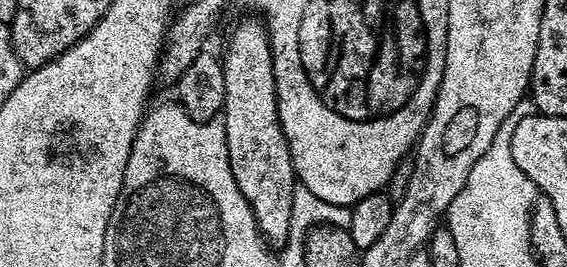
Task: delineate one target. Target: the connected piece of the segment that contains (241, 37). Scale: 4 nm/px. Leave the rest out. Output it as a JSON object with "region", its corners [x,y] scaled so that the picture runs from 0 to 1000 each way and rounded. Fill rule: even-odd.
{"region":[[[446,67],[429,71],[406,120],[404,161],[397,172],[397,202],[393,199],[400,315],[393,416],[400,494],[400,584],[407,599],[407,659],[414,659],[414,689],[422,689],[429,749],[436,749],[436,764],[444,779],[457,869],[476,925],[494,929],[510,903],[510,865],[520,846],[520,700],[526,674],[517,648],[517,588],[489,416],[489,318],[481,281],[481,184],[474,161],[474,116],[466,79]]]}

